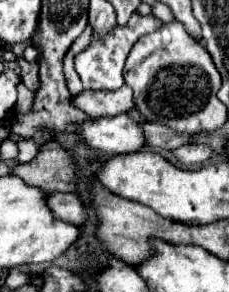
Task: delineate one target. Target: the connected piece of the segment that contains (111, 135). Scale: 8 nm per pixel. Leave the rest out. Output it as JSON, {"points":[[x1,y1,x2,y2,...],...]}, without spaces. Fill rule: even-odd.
{"points":[[127,114,115,118,93,118,79,126,79,136,95,150,111,154,137,152,147,144,141,126]]}

